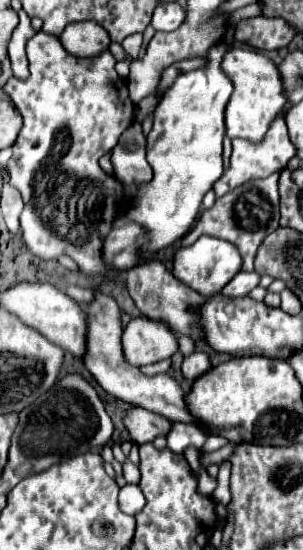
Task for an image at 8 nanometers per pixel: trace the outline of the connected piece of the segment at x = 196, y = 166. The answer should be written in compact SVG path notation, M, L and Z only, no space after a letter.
M214 44L206 54L206 64L198 70L190 70L180 74L180 78L170 86L170 90L160 100L158 108L154 110L154 126L148 134L148 164L154 170L154 178L148 184L142 184L132 194L132 204L138 208L126 208L130 220L142 224L146 228L142 256L156 252L176 240L180 240L190 226L194 224L204 194L212 188L212 184L222 176L222 140L224 140L224 108L228 98L234 90L230 78L222 70L222 58L226 54L226 44Z

